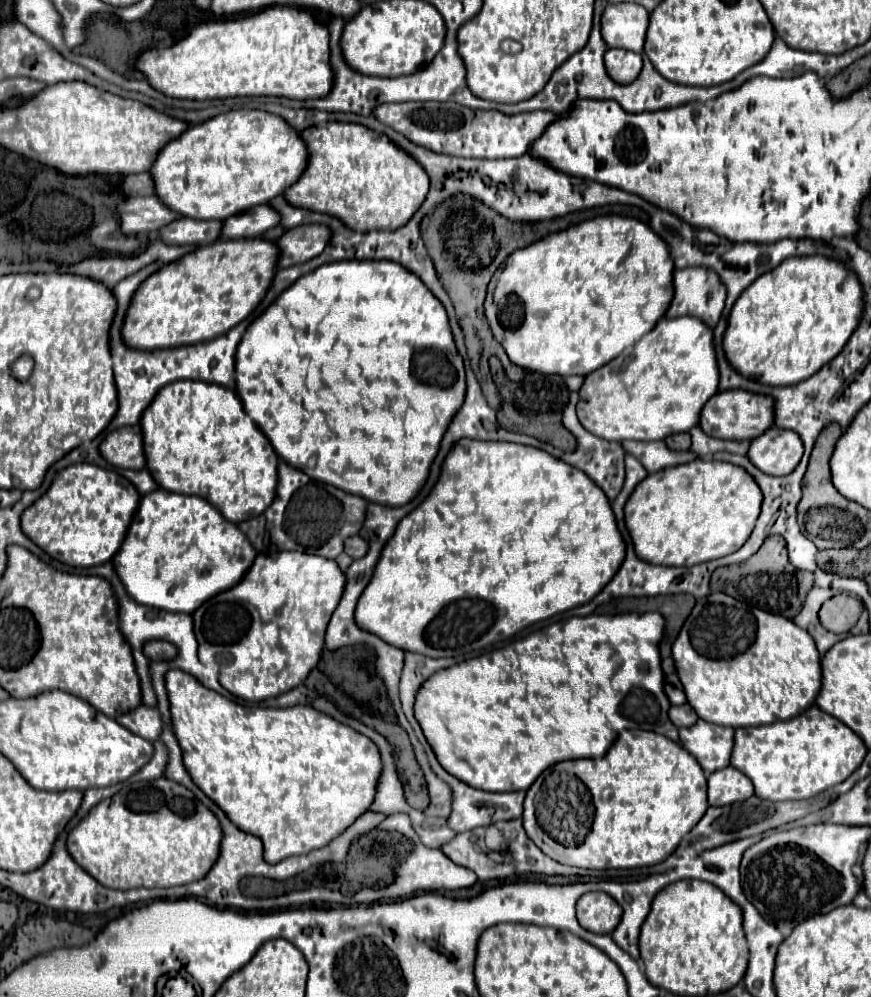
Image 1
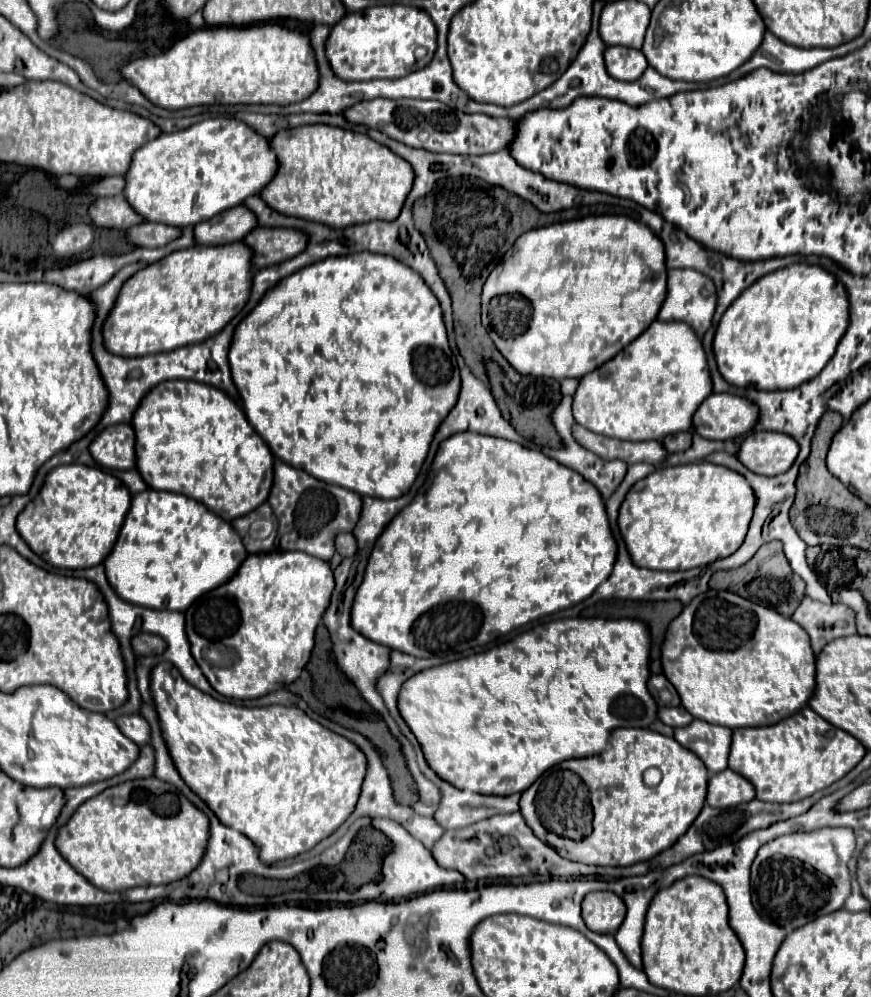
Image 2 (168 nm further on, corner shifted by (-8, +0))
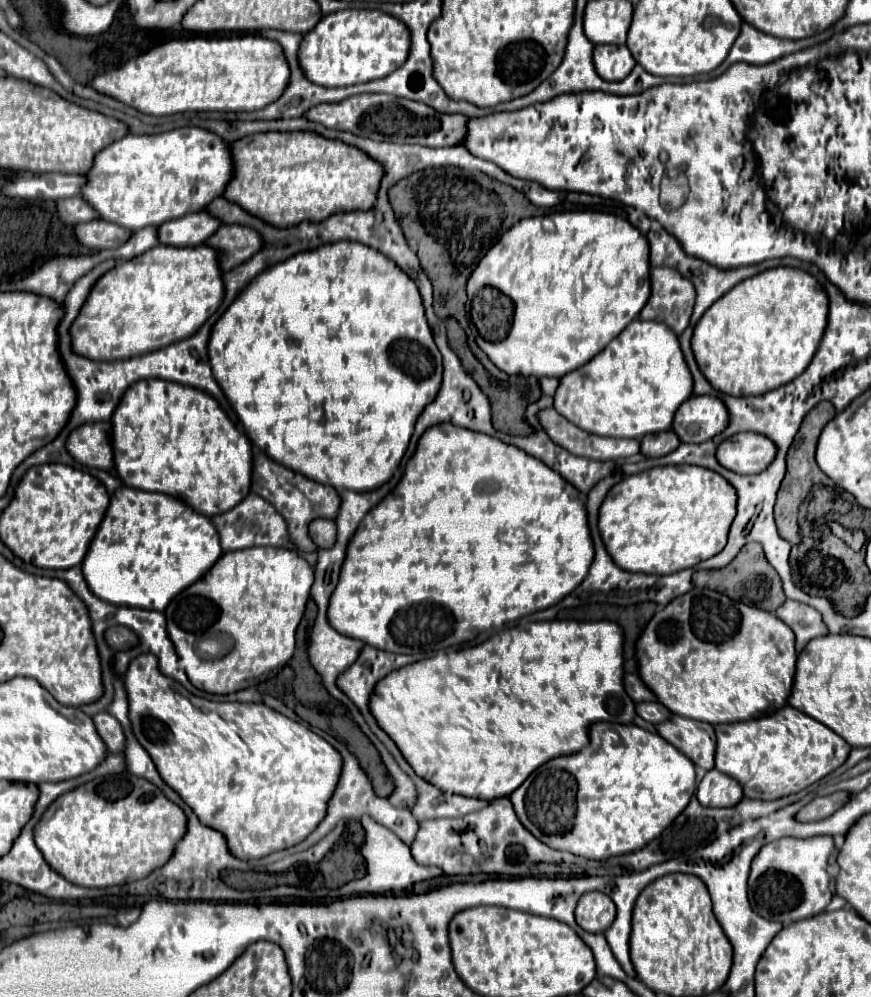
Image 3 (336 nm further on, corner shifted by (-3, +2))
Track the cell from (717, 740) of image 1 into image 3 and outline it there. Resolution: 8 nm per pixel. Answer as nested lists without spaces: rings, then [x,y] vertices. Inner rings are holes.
[[[672,716],[666,722],[656,724],[656,732],[688,756],[694,766],[702,770],[714,768],[714,728],[710,724]]]

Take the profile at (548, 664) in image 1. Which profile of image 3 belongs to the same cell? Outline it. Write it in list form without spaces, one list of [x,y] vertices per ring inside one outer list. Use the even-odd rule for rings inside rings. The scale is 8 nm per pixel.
[[[550,620],[550,622],[522,622],[518,626],[512,626],[512,628],[504,628],[496,634],[492,634],[486,642],[478,645],[468,645],[462,648],[450,647],[444,650],[440,650],[431,658],[426,658],[426,660],[420,660],[420,662],[414,662],[414,664],[408,664],[408,666],[402,666],[402,668],[396,668],[392,670],[388,676],[384,676],[380,682],[376,682],[374,686],[374,694],[370,698],[370,712],[372,716],[376,718],[378,726],[394,740],[394,744],[398,746],[398,750],[402,752],[404,760],[414,768],[414,772],[420,776],[420,778],[426,778],[426,782],[438,786],[440,790],[446,790],[446,792],[452,792],[452,794],[462,794],[462,796],[470,796],[470,798],[486,798],[486,800],[494,800],[494,798],[500,798],[500,796],[510,796],[538,766],[542,766],[544,762],[556,758],[556,756],[566,756],[566,754],[576,754],[578,750],[582,750],[586,744],[588,744],[588,728],[590,724],[594,722],[618,722],[618,724],[630,724],[636,716],[636,704],[628,698],[628,694],[624,692],[624,686],[622,686],[622,664],[624,664],[624,656],[622,656],[622,644],[624,644],[624,632],[622,628],[616,624],[616,622],[610,622],[610,620],[600,620],[600,622],[578,622],[578,620]]]

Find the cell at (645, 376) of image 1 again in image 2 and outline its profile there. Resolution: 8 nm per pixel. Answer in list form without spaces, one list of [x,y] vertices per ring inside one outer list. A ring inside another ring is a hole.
[[[655,320],[637,340],[623,348],[623,352],[619,352],[613,360],[579,380],[579,388],[573,400],[573,416],[577,424],[585,426],[595,434],[619,440],[663,440],[669,434],[691,430],[695,408],[699,408],[701,400],[711,396],[711,392],[713,380],[707,366],[707,354],[697,332],[683,322]]]

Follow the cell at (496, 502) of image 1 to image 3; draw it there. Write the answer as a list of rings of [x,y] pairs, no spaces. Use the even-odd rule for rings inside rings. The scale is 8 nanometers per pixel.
[[[438,424],[420,436],[396,490],[368,512],[350,538],[326,616],[340,634],[386,652],[436,652],[472,640],[474,630],[496,628],[558,604],[586,578],[592,558],[586,508],[574,486],[516,446]]]

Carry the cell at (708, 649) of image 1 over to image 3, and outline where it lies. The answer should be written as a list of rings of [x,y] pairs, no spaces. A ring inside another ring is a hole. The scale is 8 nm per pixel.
[[[692,588],[690,592],[674,598],[674,602],[668,602],[662,610],[656,610],[656,614],[652,616],[652,620],[644,626],[640,638],[636,640],[636,660],[638,660],[638,676],[640,680],[650,686],[650,690],[654,692],[654,696],[658,698],[658,702],[662,706],[666,706],[672,714],[678,716],[686,716],[692,720],[700,720],[700,722],[708,722],[708,724],[724,724],[724,722],[742,722],[742,720],[752,720],[758,718],[762,714],[770,714],[776,712],[778,708],[786,706],[786,700],[790,696],[792,690],[792,682],[794,682],[794,672],[796,672],[796,650],[794,650],[794,634],[790,634],[790,628],[776,618],[770,612],[746,606],[742,602],[734,602],[728,596],[708,590],[708,588]]]

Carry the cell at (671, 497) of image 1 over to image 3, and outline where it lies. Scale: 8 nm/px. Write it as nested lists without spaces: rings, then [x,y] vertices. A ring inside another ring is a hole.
[[[658,466],[646,472],[626,476],[622,482],[614,484],[600,510],[598,510],[598,530],[606,552],[614,564],[626,572],[644,574],[674,574],[684,568],[692,568],[698,562],[712,558],[726,546],[730,522],[736,514],[734,488],[716,472],[700,466]]]

